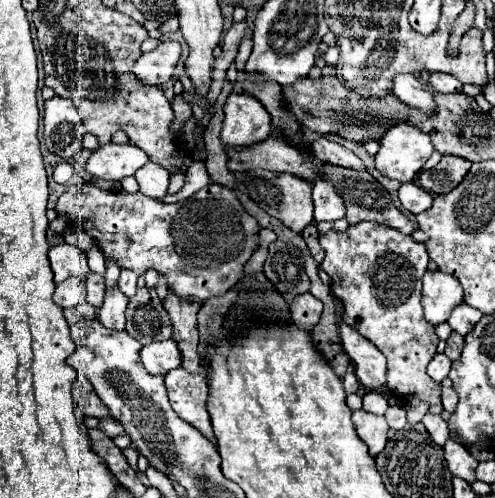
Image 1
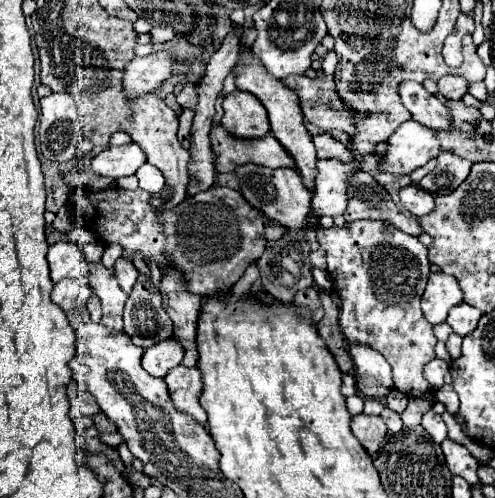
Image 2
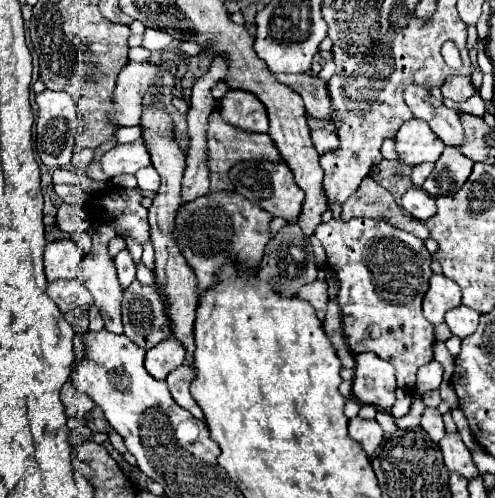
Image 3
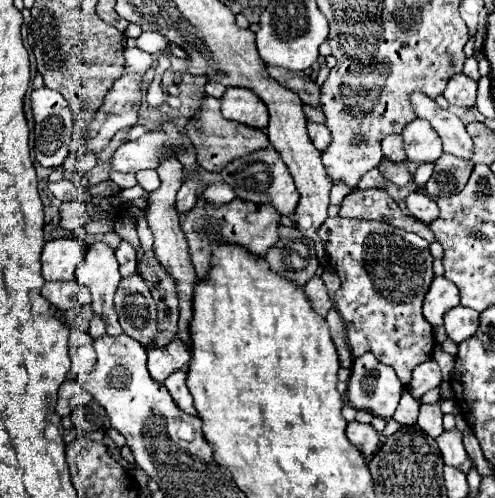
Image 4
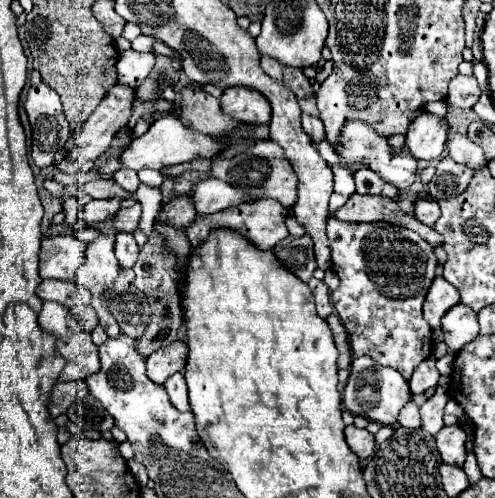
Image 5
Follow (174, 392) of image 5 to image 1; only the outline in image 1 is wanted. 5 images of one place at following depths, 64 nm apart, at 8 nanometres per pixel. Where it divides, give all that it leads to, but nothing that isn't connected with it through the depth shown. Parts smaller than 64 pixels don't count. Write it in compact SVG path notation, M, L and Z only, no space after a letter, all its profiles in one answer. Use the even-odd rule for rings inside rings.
M176 368L166 374L166 388L174 412L194 428L200 428L200 434L216 446L218 440L212 432L212 424L206 408L208 402L206 376L202 372L190 374L184 372L184 368Z

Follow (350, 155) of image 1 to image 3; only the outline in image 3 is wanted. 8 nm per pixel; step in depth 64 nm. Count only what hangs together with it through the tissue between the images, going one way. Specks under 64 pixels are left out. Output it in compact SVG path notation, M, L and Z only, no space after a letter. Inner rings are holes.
M314 130L312 142L314 142L314 148L318 150L318 154L332 152L338 148L338 136L332 132L326 132L326 130Z

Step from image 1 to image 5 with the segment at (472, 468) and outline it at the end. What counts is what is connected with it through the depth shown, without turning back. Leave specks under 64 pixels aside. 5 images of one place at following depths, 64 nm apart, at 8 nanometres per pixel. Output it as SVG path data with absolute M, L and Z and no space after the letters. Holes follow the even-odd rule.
M444 426L438 434L436 434L436 446L438 452L442 456L444 464L452 464L452 466L464 466L466 462L466 432L462 430L462 426Z

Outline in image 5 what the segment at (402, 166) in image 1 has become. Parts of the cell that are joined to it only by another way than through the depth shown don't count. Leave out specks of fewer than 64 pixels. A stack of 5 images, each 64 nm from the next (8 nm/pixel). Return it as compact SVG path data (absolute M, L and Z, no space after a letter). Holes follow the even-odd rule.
M420 114L406 132L406 146L420 162L436 160L446 144L446 128L440 118L432 114Z

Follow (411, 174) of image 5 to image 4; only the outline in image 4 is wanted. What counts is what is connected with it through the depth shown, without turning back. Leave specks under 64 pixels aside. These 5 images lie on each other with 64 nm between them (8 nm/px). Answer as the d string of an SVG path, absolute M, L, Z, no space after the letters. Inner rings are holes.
M382 160L382 164L378 166L380 168L380 172L390 180L390 182L394 182L394 184L398 184L398 186L404 186L412 176L410 176L410 172L408 172L408 168L404 166L404 164L394 164L394 162L390 162L390 160Z

